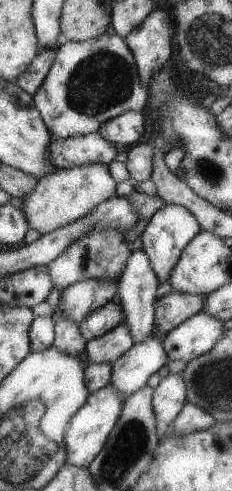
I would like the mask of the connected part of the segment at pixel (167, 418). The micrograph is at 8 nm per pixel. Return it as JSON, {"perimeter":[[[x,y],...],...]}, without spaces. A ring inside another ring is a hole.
{"perimeter":[[[180,372],[169,373],[167,377],[161,379],[152,395],[156,431],[160,438],[165,436],[186,402],[186,381]]]}

